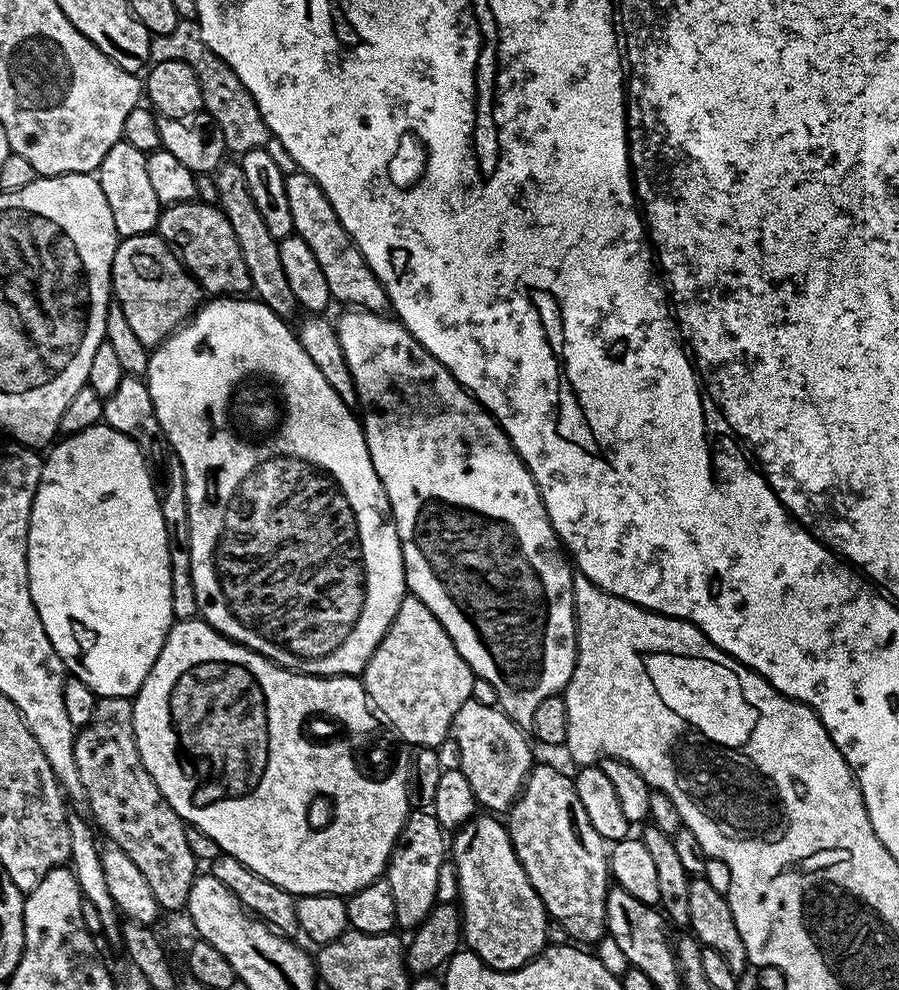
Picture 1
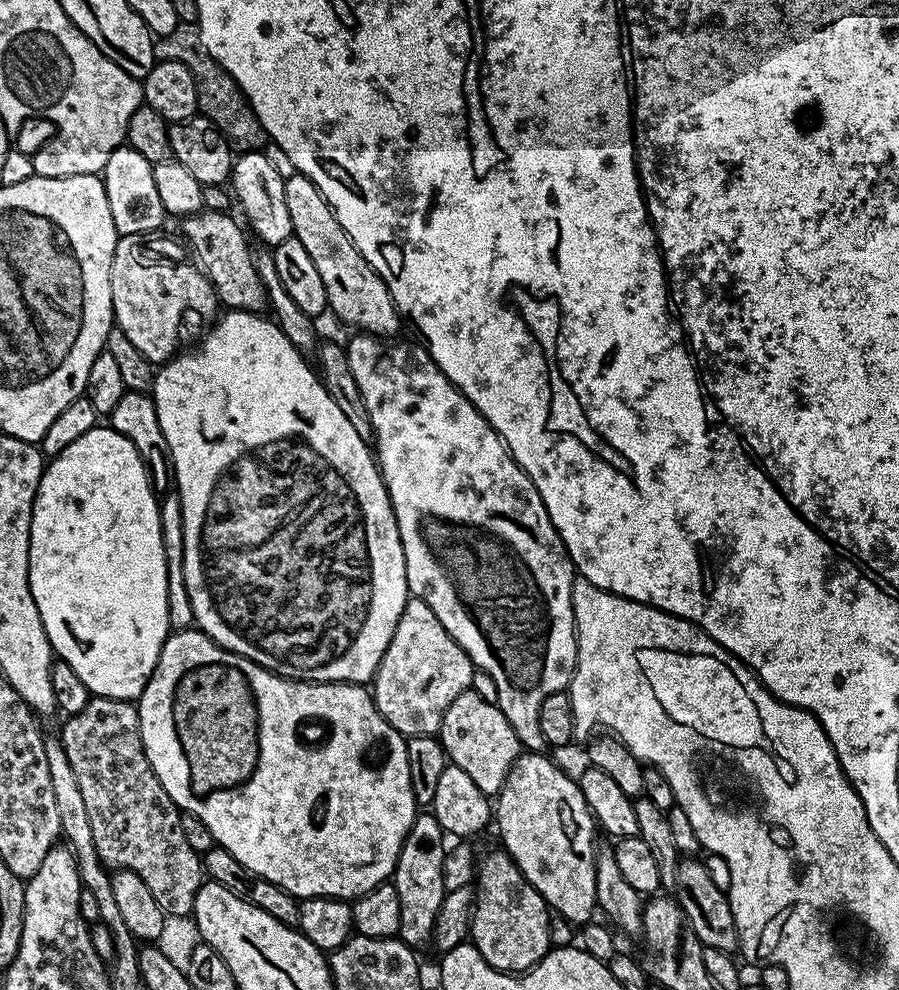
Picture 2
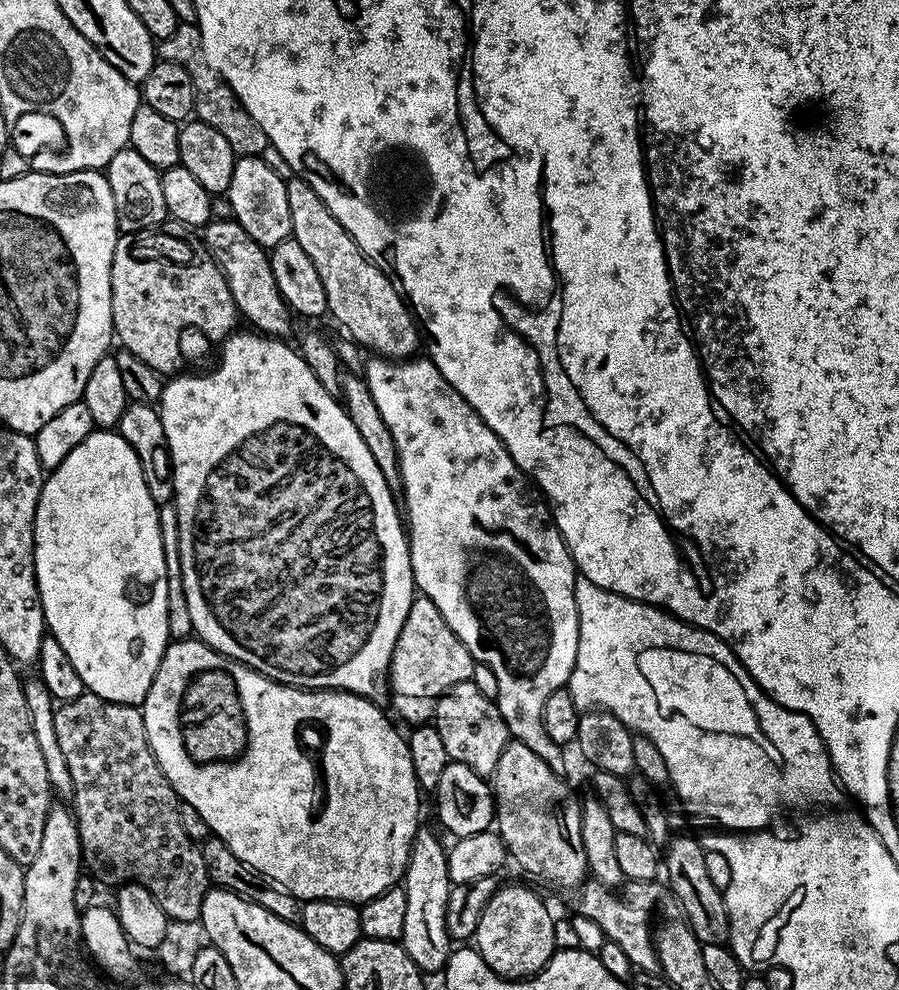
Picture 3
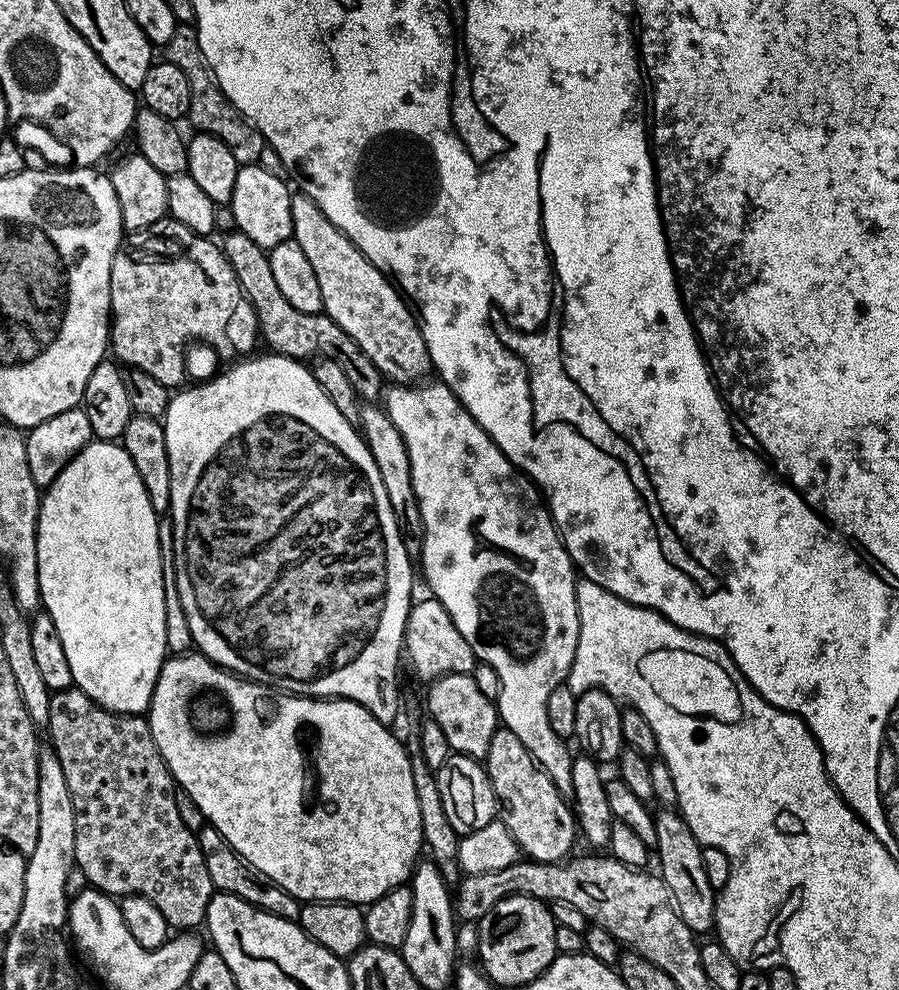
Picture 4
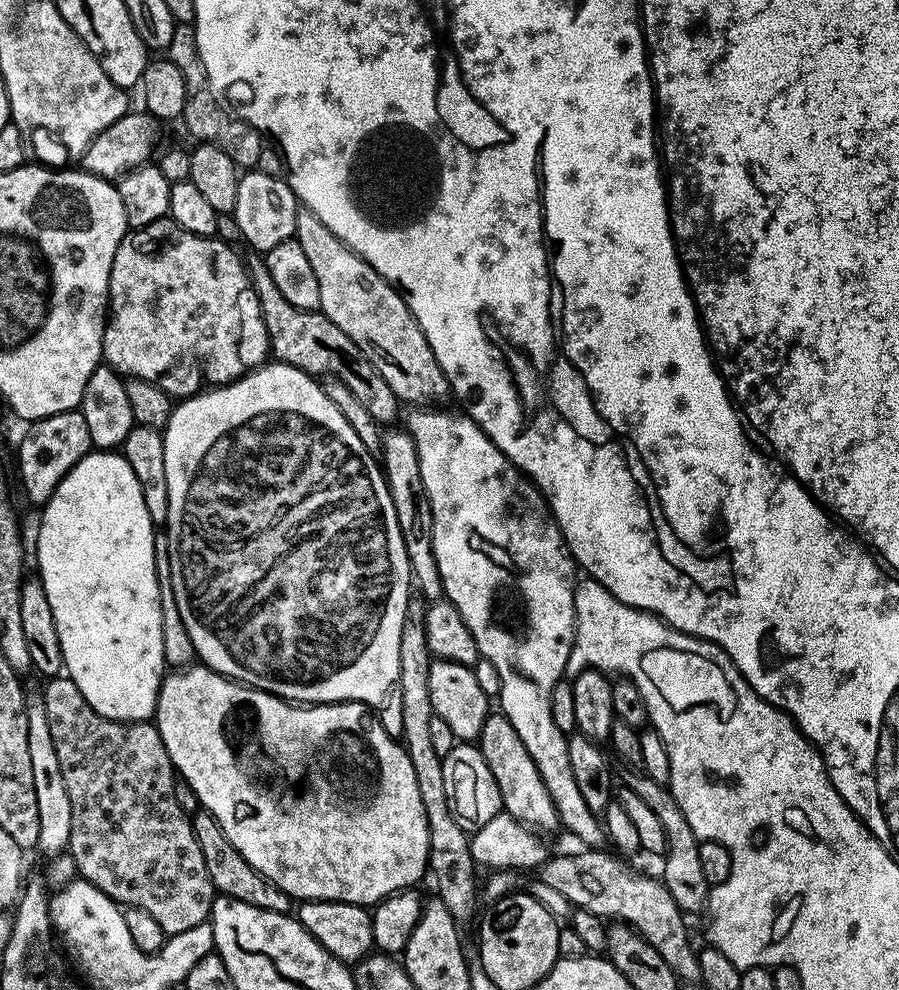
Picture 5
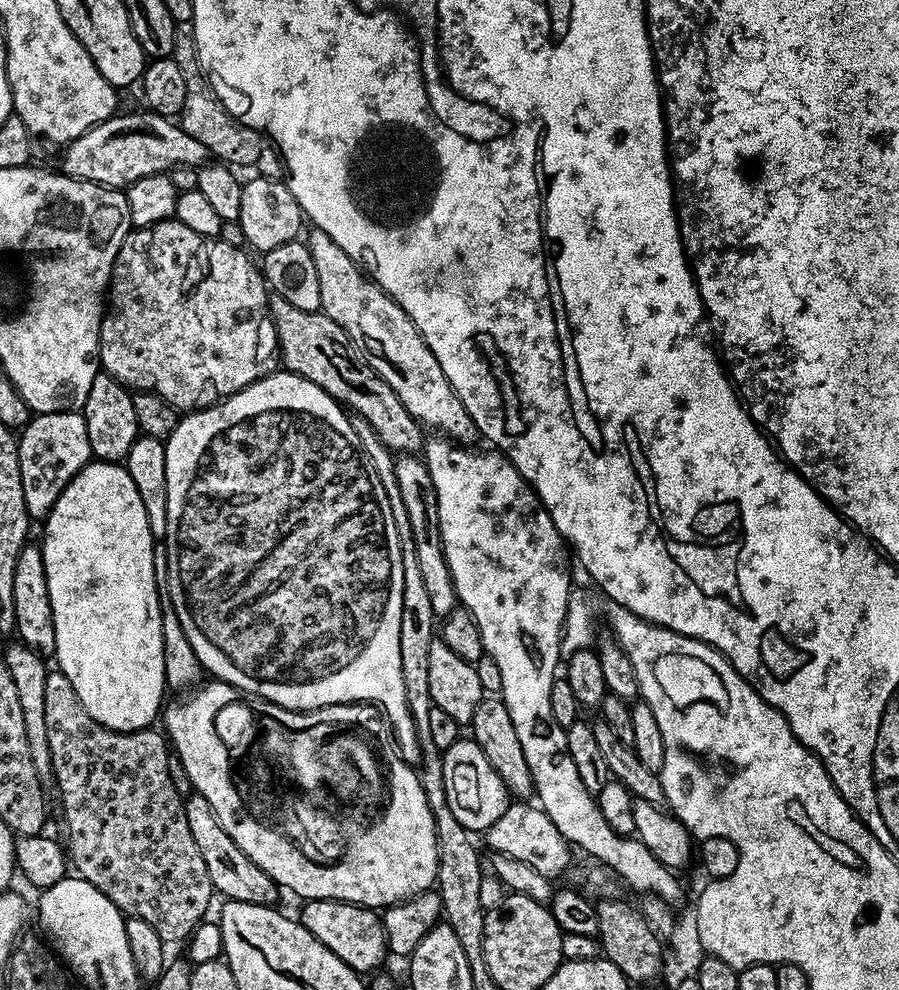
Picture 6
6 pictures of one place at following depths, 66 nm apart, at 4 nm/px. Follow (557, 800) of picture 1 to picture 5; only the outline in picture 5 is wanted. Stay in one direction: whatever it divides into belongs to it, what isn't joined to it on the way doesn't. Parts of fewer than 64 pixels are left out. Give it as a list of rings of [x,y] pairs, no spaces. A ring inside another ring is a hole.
[[[489,711],[486,722],[482,722],[478,747],[486,766],[490,766],[490,774],[494,774],[494,782],[498,782],[503,811],[509,812],[519,824],[536,834],[561,827],[558,810],[538,774],[538,766],[534,766],[534,758],[530,758],[526,746],[522,746],[518,730],[510,726],[503,711]]]

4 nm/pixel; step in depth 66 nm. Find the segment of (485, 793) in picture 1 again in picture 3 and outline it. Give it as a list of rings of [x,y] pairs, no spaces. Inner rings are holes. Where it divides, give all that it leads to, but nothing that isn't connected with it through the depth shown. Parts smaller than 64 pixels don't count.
[[[472,680],[458,682],[446,690],[436,701],[434,727],[446,746],[449,761],[462,766],[470,766],[474,774],[490,778],[502,758],[502,750],[507,746],[510,733],[495,700],[486,698],[482,690]]]

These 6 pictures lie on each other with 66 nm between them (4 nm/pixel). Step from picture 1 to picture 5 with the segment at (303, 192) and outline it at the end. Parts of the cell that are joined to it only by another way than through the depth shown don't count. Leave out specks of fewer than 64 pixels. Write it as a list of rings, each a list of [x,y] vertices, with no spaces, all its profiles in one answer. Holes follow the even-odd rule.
[[[306,207],[297,211],[294,238],[318,278],[319,311],[362,350],[374,370],[386,378],[386,386],[394,390],[396,399],[412,404],[408,406],[436,406],[439,400],[449,399],[446,374],[438,366],[438,358],[434,358],[434,350],[430,350],[430,342],[426,342],[426,334],[410,314],[404,297]]]

